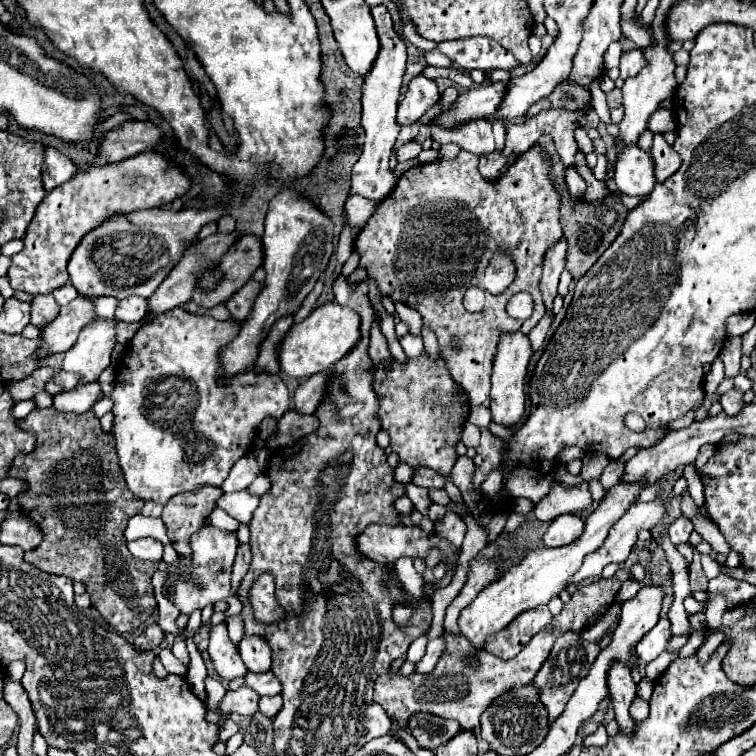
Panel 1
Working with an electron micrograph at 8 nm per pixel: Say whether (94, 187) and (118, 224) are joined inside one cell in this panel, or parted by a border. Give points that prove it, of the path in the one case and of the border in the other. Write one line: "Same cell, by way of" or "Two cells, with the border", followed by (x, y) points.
Two cells, with the border (72, 253), (80, 243), (80, 240), (89, 231), (96, 229), (98, 224), (101, 224), (106, 218), (113, 216), (115, 213), (168, 207)

